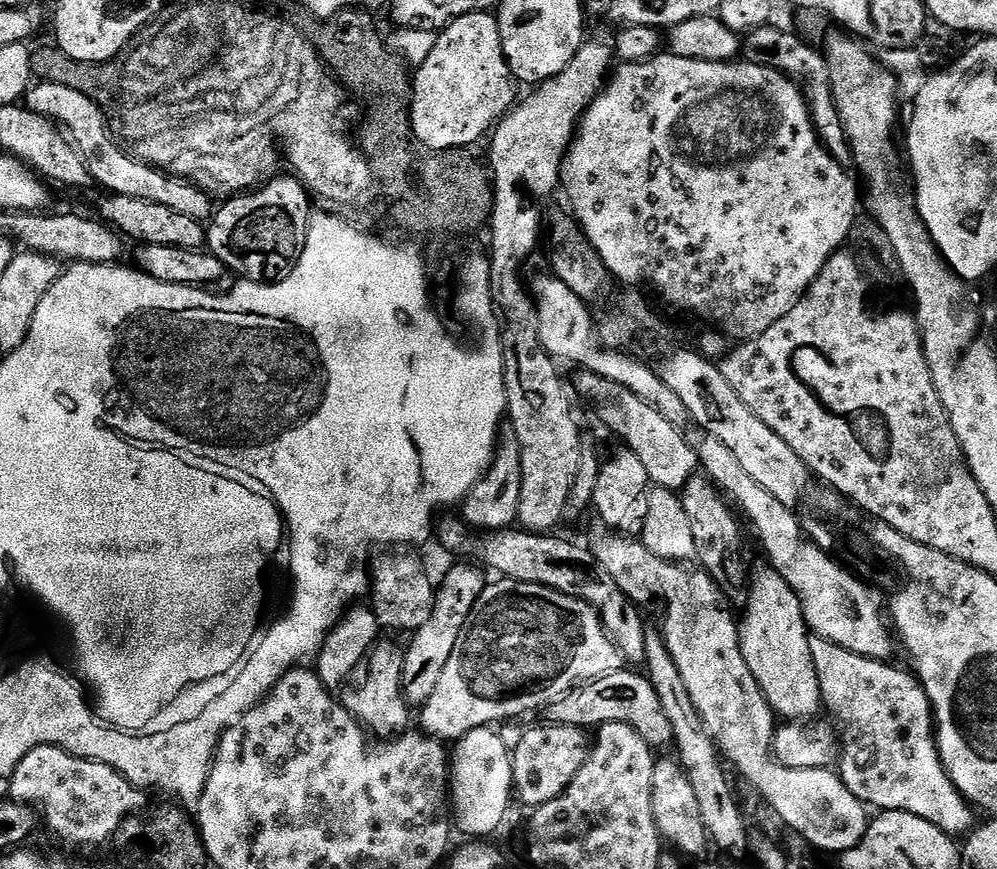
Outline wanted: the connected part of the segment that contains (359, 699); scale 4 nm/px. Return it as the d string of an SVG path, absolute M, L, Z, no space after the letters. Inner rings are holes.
M381 639L366 657L366 667L363 669L364 680L358 681L357 679L343 689L342 703L373 737L396 738L409 731L410 728L408 724L410 705L404 698L404 684L402 683L406 652L394 641L383 640Z

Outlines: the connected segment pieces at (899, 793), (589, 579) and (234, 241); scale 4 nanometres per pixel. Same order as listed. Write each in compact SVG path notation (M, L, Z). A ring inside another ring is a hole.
M813 635L809 639L809 644L810 658L820 683L823 707L827 711L829 708L833 718L840 720L844 734L848 738L848 745L844 748L844 761L841 762L840 768L838 767L838 775L850 790L850 794L854 794L854 798L858 798L872 810L909 812L918 818L926 818L926 822L938 826L953 838L960 838L972 832L977 823L977 813L954 786L954 782L946 774L944 764L940 761L934 728L930 723L928 695L924 693L915 675L895 668L892 662L854 654L818 635Z
M460 518L444 520L441 524L439 521L438 532L439 528L441 546L446 551L453 552L456 558L475 558L485 569L493 568L497 572L495 574L497 577L546 586L567 596L586 601L600 616L606 634L616 645L621 657L627 663L629 660L632 663L629 665L632 666L645 663L646 621L640 617L641 609L625 598L622 590L618 590L618 582L614 582L614 578L610 578L610 574L602 570L602 566L589 549L587 552L586 549L556 536L557 534L529 532L516 526L479 532Z
M291 175L288 176L282 177L281 180L269 179L267 183L255 190L233 195L231 197L233 200L228 200L221 208L219 205L215 209L206 228L206 248L223 262L229 273L237 272L240 275L237 277L248 282L275 282L287 276L288 271L300 257L301 250L306 246L310 193L299 180Z

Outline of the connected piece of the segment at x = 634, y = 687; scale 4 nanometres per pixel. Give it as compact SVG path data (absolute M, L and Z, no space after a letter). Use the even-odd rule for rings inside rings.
M636 670L612 672L609 676L585 683L575 690L559 697L555 701L556 708L548 712L547 723L555 726L565 724L571 728L595 729L601 724L625 724L635 728L640 737L647 742L649 748L659 750L673 743L670 718L666 718L666 710L662 710L662 702L654 690L647 675ZM593 727L593 728L592 728Z

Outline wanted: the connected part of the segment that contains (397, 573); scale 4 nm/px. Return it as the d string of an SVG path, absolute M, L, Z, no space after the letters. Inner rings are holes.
M396 550L393 556L384 556L377 562L376 568L370 572L370 607L373 614L376 616L376 621L379 622L381 629L392 632L405 632L411 634L417 632L422 626L426 626L426 618L430 618L432 613L432 598L434 595L434 580L428 577L428 572L424 569L424 564L416 556L411 556L411 551Z

